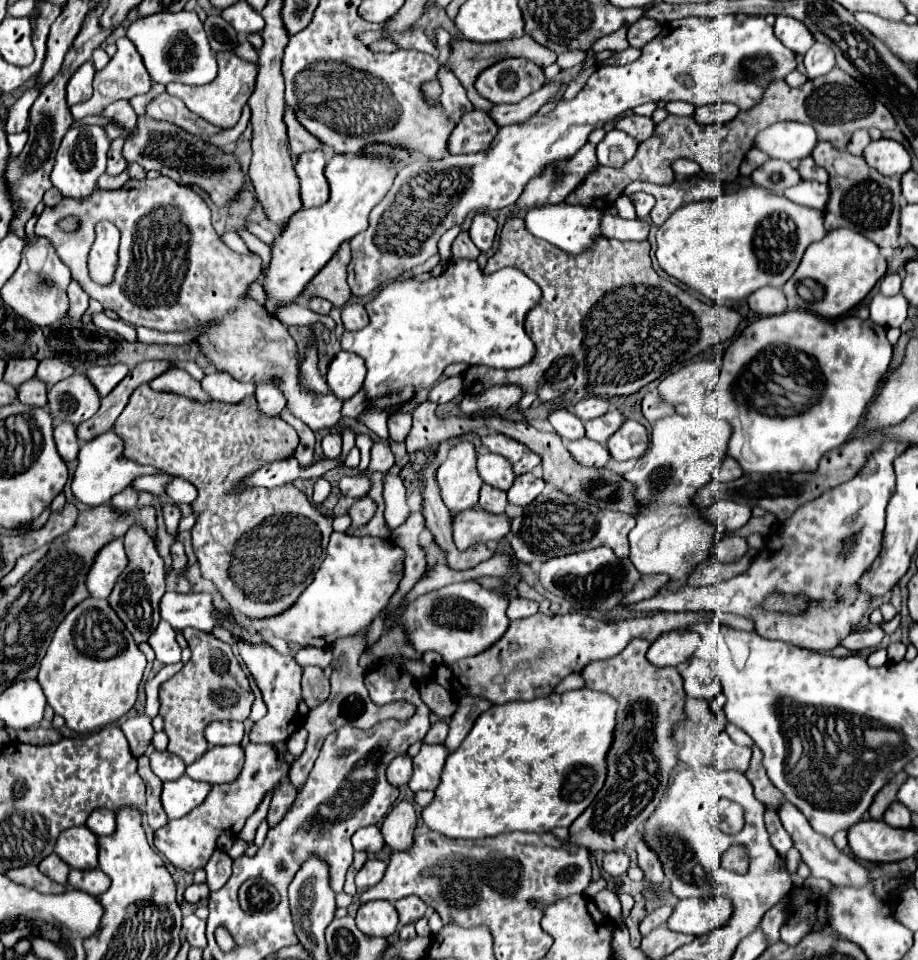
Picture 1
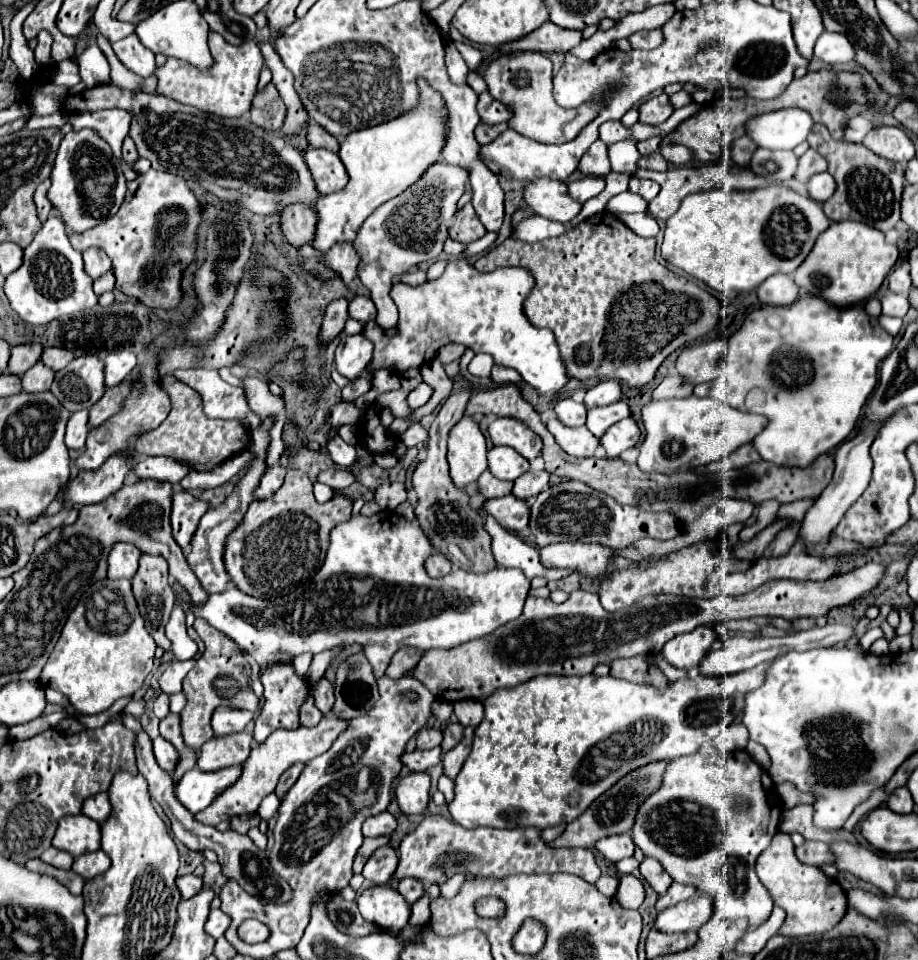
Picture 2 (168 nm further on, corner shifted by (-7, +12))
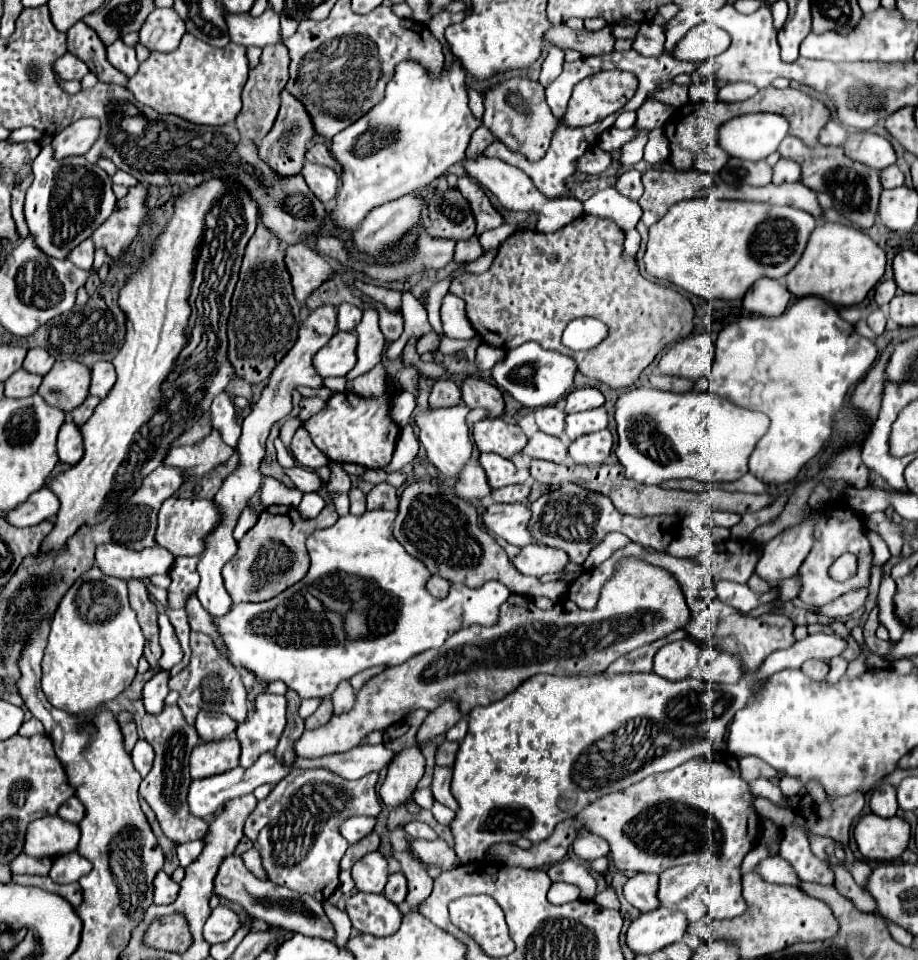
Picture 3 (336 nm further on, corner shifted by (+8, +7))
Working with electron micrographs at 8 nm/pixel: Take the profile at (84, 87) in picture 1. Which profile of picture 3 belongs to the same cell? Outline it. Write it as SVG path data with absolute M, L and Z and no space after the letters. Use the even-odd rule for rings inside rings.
M65 53L63 57L59 57L51 67L53 67L53 73L63 81L73 81L73 79L81 81L89 73L87 65L71 53Z

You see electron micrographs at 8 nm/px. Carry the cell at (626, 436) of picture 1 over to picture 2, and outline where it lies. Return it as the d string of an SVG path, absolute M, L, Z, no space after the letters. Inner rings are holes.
M628 416L616 422L612 428L608 428L608 432L600 438L600 442L608 458L618 458L620 452L636 446L640 442L640 436L642 436L642 430L638 422L632 416Z

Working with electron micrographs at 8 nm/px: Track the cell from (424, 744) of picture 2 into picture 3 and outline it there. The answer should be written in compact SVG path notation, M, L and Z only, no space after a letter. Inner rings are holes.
M445 701L441 709L433 709L433 713L429 713L429 717L423 721L417 733L417 743L423 745L437 735L445 735L461 719L463 713L457 709L457 705L453 705L453 701Z

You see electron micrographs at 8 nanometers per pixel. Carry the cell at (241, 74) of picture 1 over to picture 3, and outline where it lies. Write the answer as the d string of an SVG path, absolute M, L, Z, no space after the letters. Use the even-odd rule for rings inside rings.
M185 33L173 53L151 51L139 71L127 81L127 89L137 101L157 113L171 113L197 125L225 125L235 121L241 111L241 91L249 73L245 47L229 43L223 49L211 47L191 33Z

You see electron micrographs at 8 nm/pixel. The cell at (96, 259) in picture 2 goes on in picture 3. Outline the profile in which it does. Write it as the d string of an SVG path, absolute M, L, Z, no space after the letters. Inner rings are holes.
M85 239L81 245L77 245L71 255L69 255L69 261L73 261L79 269L91 269L93 265L93 253L95 253L95 245L91 239Z

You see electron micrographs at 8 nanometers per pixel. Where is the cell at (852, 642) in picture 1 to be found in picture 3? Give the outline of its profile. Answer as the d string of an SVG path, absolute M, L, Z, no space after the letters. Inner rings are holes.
M719 653L717 659L709 661L703 669L701 669L701 677L703 681L711 681L711 683L737 683L743 675L743 665L739 657L727 655L727 653Z

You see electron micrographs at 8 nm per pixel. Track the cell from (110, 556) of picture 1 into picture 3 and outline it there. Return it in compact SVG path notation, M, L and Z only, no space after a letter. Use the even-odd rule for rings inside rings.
M105 543L99 545L95 553L95 563L105 575L119 577L125 581L169 573L173 561L175 557L159 545L135 551L117 543Z

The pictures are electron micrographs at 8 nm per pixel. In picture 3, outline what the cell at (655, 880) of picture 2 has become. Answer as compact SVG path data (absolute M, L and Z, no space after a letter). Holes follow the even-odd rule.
M637 873L625 885L625 899L641 913L653 911L661 905L657 901L657 885L659 885L659 875Z

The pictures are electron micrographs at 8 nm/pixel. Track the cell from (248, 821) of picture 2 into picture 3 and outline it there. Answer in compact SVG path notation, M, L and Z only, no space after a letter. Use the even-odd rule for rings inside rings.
M193 841L193 843L183 843L183 845L179 845L179 847L177 847L177 857L179 857L181 867L187 867L189 863L193 863L193 861L199 857L201 849L203 849L203 843L201 843L201 841Z

